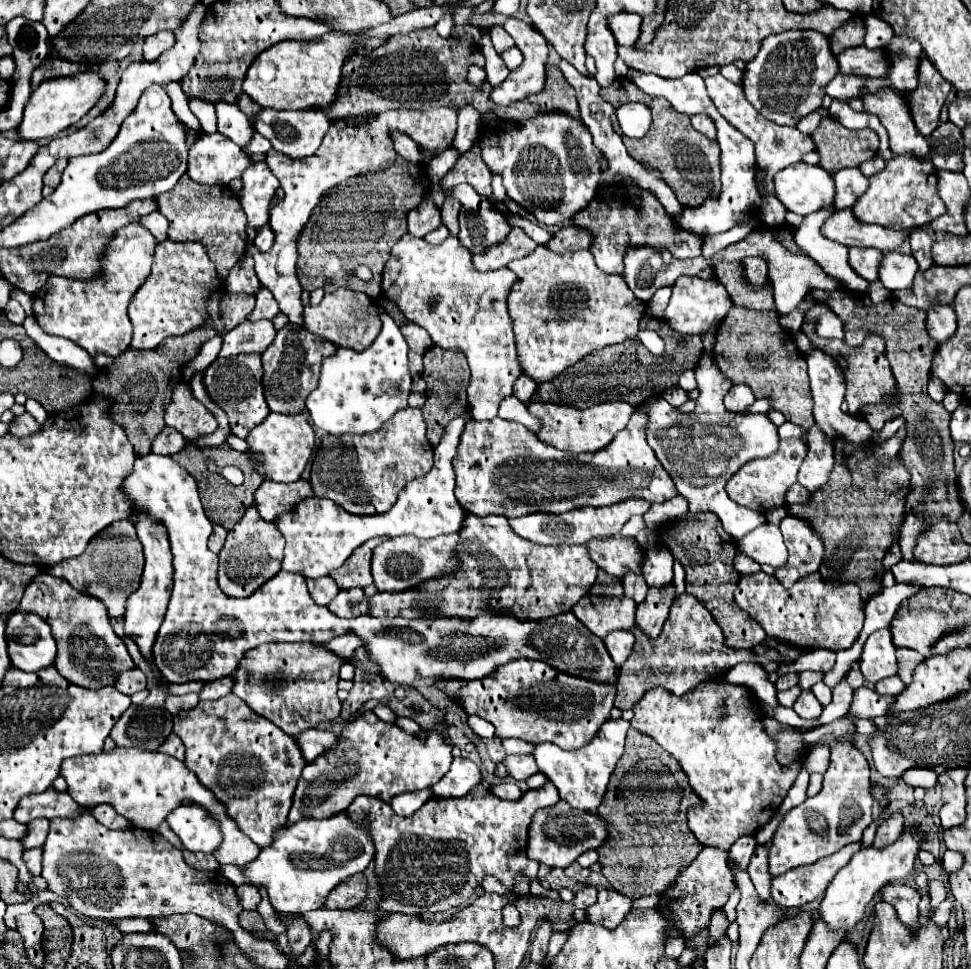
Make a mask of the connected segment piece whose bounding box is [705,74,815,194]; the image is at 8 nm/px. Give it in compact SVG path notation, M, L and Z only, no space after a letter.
M721 74L705 78L705 86L709 90L709 96L713 100L713 104L717 106L717 110L725 116L725 120L729 120L741 134L745 134L753 144L755 144L755 160L757 160L757 186L759 186L759 178L765 180L765 190L769 194L775 194L775 186L771 184L771 180L775 178L775 172L781 172L783 168L801 162L805 154L815 150L815 142L809 134L799 132L795 126L779 126L767 118L763 118L743 96L743 88L739 84L729 82L727 78L723 78Z

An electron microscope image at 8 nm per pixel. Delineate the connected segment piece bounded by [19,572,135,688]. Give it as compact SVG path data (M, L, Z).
M41 572L25 588L19 602L19 610L41 616L53 628L53 638L57 640L57 658L55 668L69 682L83 688L101 688L115 684L117 676L133 668L133 660L123 644L123 640L113 632L109 624L107 610L103 604L87 594L77 592L63 578L55 578L47 572Z

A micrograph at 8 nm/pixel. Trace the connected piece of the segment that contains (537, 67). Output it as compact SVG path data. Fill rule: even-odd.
M509 17L505 20L503 27L513 38L515 45L523 52L525 60L523 60L523 64L521 64L521 68L519 68L517 72L511 72L503 84L499 84L497 88L493 88L489 100L491 100L491 104L497 106L497 108L511 106L511 104L515 104L515 102L519 102L519 100L525 100L525 98L531 96L531 94L543 92L543 88L545 88L545 66L547 66L547 62L549 62L547 40L545 40L545 36L543 36L541 32L537 32L531 24Z

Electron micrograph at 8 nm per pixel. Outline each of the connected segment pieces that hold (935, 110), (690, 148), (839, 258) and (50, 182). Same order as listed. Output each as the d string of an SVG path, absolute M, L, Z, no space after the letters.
M923 58L919 62L919 84L915 92L905 92L905 100L917 130L925 138L929 138L931 132L939 126L939 114L949 92L951 84L927 58Z
M613 84L611 94L607 92L607 88L601 88L601 94L615 108L633 100L633 102L645 104L653 112L651 128L641 140L621 134L623 144L627 146L627 152L631 154L631 158L651 164L653 168L661 170L665 182L673 188L679 202L687 208L695 208L695 206L703 204L703 200L715 198L719 192L719 184L721 184L719 182L719 146L717 146L717 142L707 140L707 136L703 136L701 132L695 132L695 128L691 128L689 116L675 112L675 108L671 108L671 104L667 104L667 100L657 98L657 96L647 96L645 92L639 92L639 88L635 88L635 84L631 84L631 98L629 96L613 98L613 92L617 92L617 90L621 90L621 86Z
M833 208L819 210L815 214L805 216L801 226L789 226L795 234L795 242L829 276L835 276L839 282L843 282L845 286L851 286L857 292L865 292L869 288L869 282L855 276L855 272L851 272L851 266L847 264L849 248L843 244L835 244L833 240L827 240L821 234L823 220L827 220L827 216L831 214L833 214Z
M63 158L53 168L49 168L47 174L45 174L45 178L43 178L43 184L45 186L51 186L51 188L57 188L59 186L59 180L61 180L61 172L65 170L65 166L67 166L67 160Z

